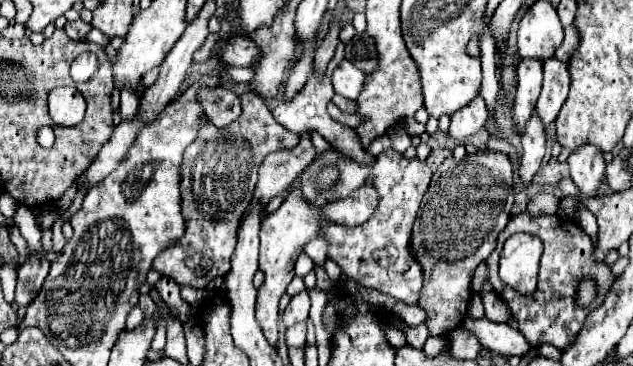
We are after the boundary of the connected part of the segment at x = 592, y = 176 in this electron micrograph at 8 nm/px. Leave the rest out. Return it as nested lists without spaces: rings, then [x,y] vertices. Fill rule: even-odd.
[[[592,143],[574,149],[574,153],[568,157],[570,177],[584,195],[596,195],[596,189],[604,179],[604,165],[606,163],[600,149],[596,149]]]

